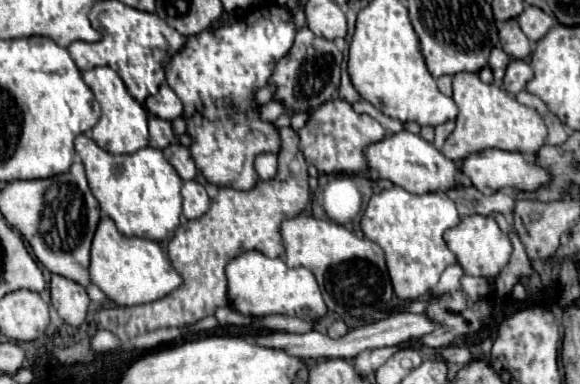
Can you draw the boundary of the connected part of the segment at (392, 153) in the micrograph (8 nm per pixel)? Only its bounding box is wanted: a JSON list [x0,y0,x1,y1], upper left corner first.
[366,130,458,194]

